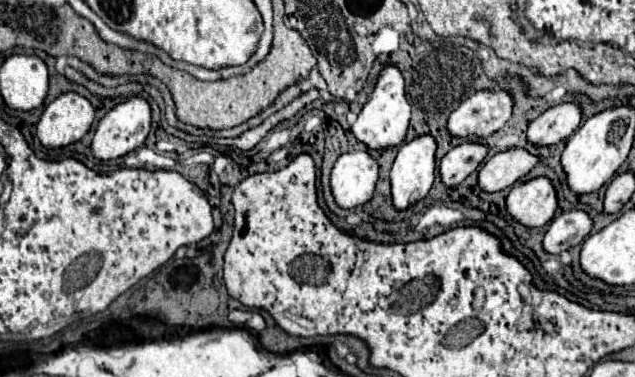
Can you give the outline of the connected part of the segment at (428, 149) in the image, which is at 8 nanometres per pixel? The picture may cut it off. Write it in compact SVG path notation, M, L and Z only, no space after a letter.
M431 134L403 142L391 168L391 194L397 210L423 200L435 180L437 140Z

